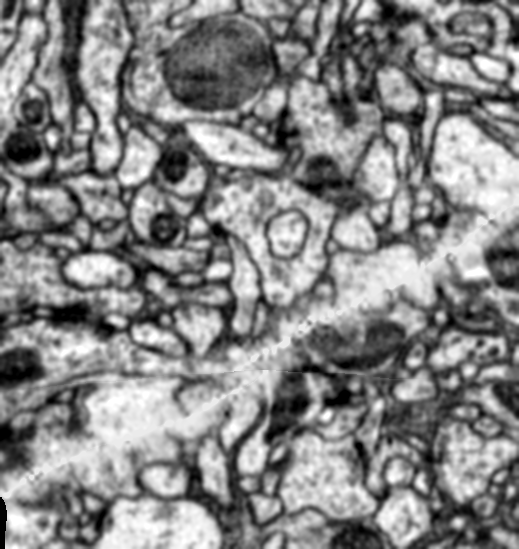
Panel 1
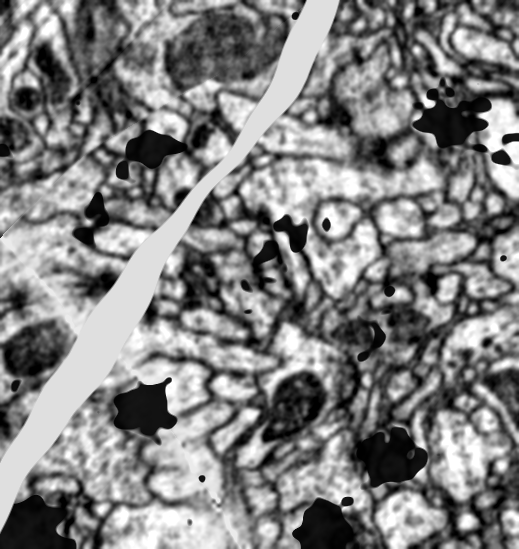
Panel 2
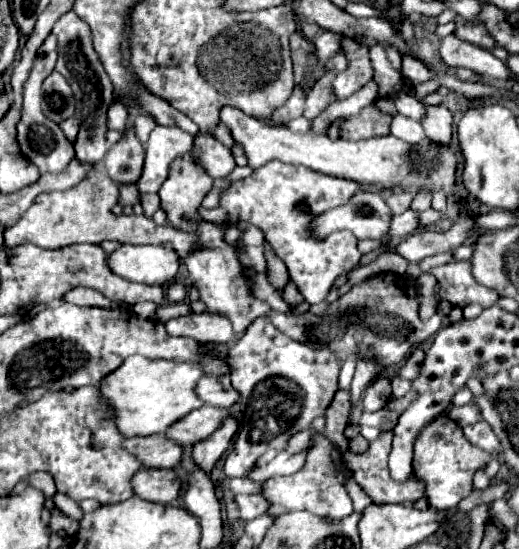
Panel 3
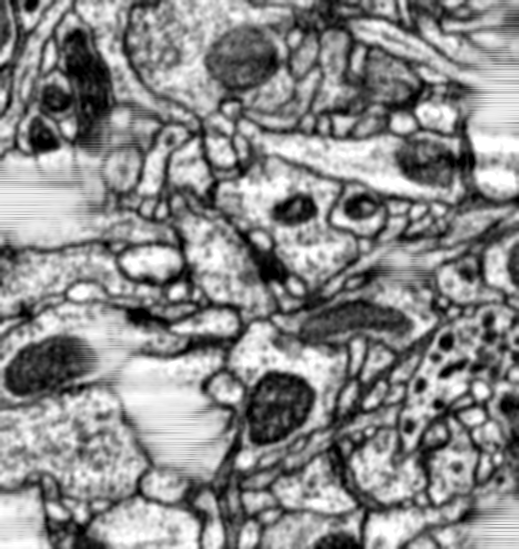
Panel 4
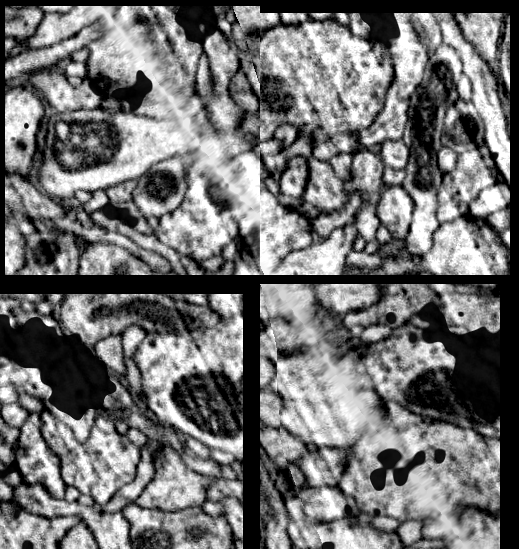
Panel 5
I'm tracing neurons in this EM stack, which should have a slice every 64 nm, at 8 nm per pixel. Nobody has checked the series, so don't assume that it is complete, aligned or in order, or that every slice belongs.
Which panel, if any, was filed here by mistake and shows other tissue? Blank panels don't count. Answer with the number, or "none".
none

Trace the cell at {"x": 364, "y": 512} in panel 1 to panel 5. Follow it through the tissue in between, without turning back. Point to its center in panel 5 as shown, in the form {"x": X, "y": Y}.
{"x": 175, "y": 487}

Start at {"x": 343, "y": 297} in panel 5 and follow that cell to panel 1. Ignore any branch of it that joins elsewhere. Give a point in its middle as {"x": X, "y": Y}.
{"x": 88, "y": 269}

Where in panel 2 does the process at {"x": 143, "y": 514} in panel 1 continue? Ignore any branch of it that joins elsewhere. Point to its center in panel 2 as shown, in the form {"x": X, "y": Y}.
{"x": 133, "y": 543}

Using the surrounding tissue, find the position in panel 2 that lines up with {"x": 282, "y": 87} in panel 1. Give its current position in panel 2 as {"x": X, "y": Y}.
{"x": 326, "y": 74}

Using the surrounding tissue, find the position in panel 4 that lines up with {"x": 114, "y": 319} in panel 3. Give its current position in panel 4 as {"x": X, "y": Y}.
{"x": 114, "y": 319}

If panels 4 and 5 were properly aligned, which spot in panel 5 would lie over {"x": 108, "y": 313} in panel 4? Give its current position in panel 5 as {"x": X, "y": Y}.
{"x": 399, "y": 345}

